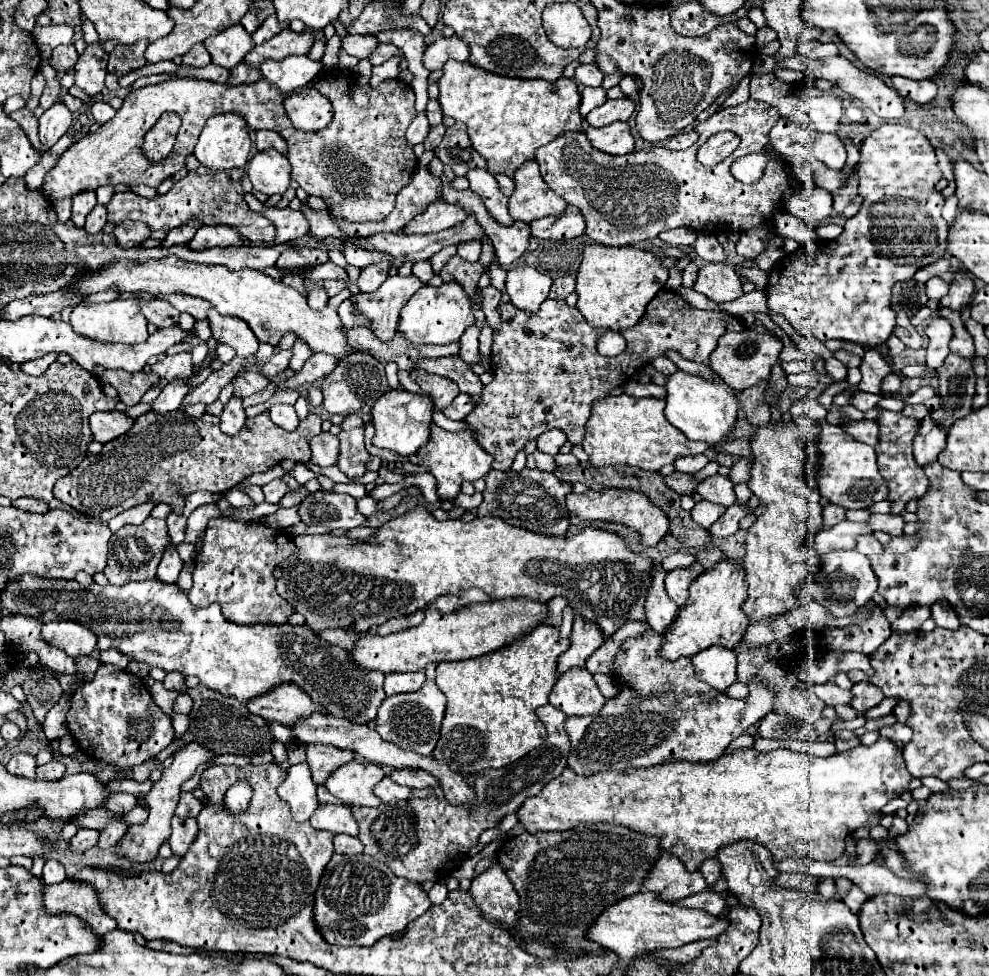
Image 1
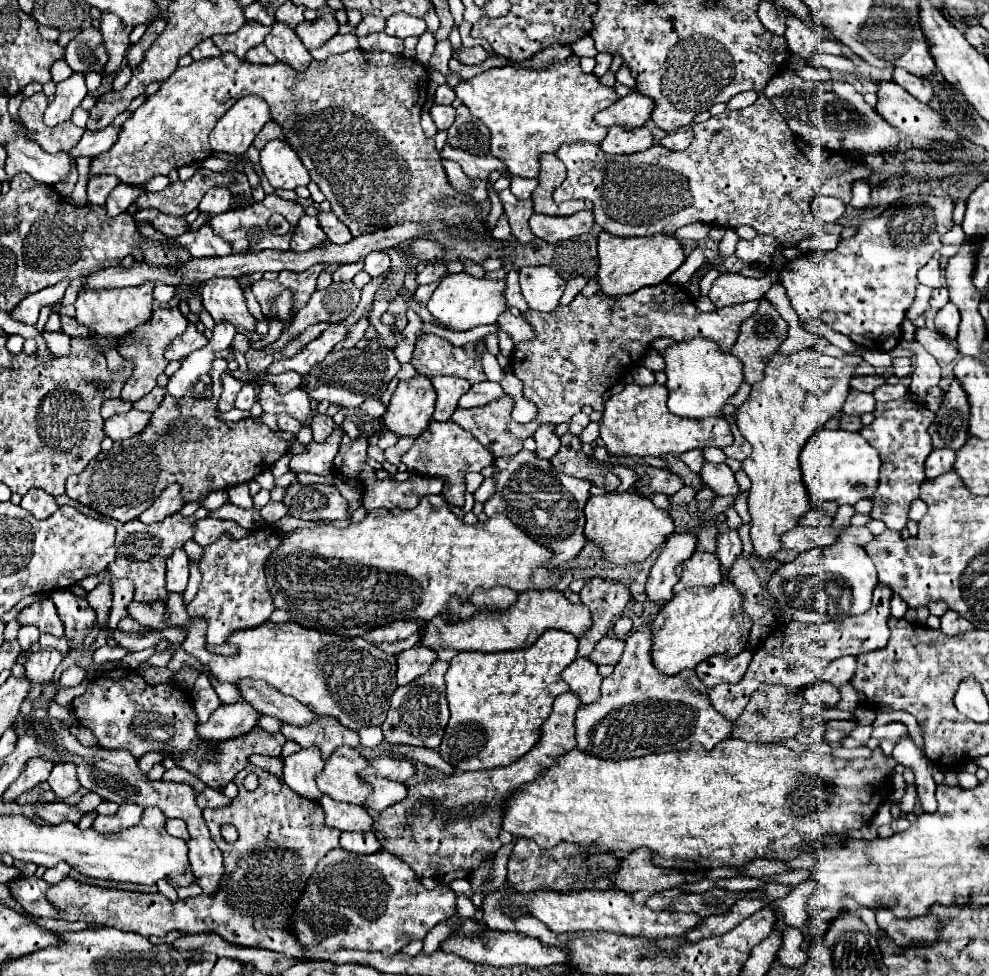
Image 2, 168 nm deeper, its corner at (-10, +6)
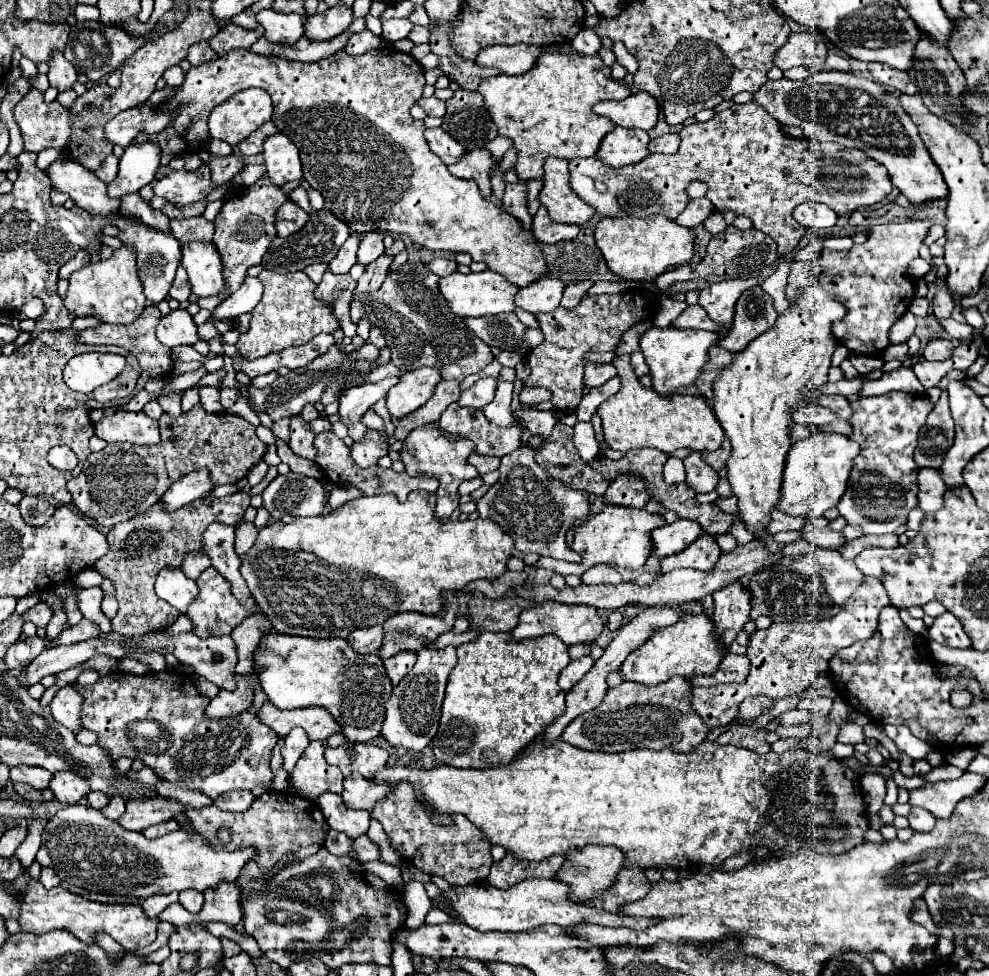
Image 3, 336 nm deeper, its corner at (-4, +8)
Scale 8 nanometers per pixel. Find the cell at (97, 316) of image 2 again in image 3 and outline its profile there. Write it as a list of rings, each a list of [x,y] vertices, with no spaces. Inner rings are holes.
[[[122,245],[120,249],[114,249],[110,259],[102,259],[98,263],[90,261],[82,269],[74,271],[68,279],[68,291],[64,297],[64,305],[76,315],[76,317],[98,317],[102,323],[132,323],[138,319],[138,315],[144,311],[144,293],[142,283],[136,273],[136,255],[130,245]]]

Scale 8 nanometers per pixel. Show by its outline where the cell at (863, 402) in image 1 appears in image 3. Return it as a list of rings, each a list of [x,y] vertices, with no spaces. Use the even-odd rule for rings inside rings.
[[[820,395],[816,399],[816,403],[826,407],[826,409],[830,409],[840,419],[850,419],[850,403],[846,401],[846,397],[840,397],[840,395]]]

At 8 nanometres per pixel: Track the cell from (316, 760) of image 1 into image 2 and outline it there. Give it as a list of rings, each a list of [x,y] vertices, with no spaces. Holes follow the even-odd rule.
[[[320,717],[320,721],[316,721],[316,725],[308,725],[304,729],[296,729],[292,725],[282,725],[282,735],[290,741],[296,741],[304,749],[316,745],[322,751],[324,761],[328,761],[332,757],[332,753],[342,745],[348,745],[352,749],[356,749],[360,745],[358,733],[344,729],[344,725],[340,725],[332,717]]]

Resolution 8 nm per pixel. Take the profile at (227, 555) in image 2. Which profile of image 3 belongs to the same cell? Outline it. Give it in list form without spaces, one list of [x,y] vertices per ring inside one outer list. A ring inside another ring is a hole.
[[[214,567],[206,569],[196,583],[200,593],[188,611],[194,623],[194,635],[202,639],[230,635],[232,629],[248,617],[234,595],[230,595],[230,585]]]

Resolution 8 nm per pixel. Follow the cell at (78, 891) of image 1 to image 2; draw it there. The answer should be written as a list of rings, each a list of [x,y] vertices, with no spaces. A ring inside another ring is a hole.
[[[24,877],[18,883],[10,885],[12,897],[24,907],[26,913],[34,917],[50,917],[60,919],[60,909],[46,899],[46,891],[52,885],[38,877]]]

